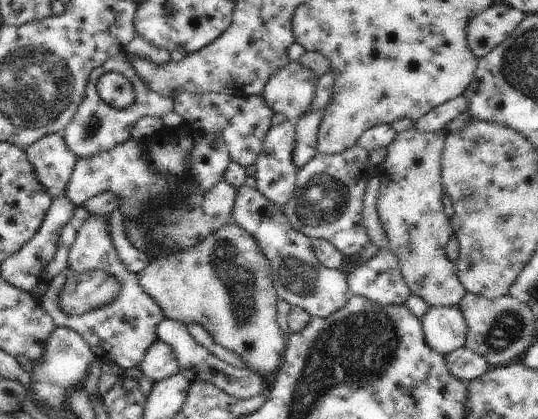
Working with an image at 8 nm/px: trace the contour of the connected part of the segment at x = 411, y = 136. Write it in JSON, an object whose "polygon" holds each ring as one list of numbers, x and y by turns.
{"polygon":[[411,130,398,133,396,139,388,147,386,162,377,171,380,173,381,186,376,206,380,221,389,241,389,250,396,254,405,284,414,295,422,298,429,307,458,305,467,294,460,283,452,261,445,254,446,244,455,237,449,214,443,208,444,194,441,178,441,155,447,138,447,131,435,132]]}

